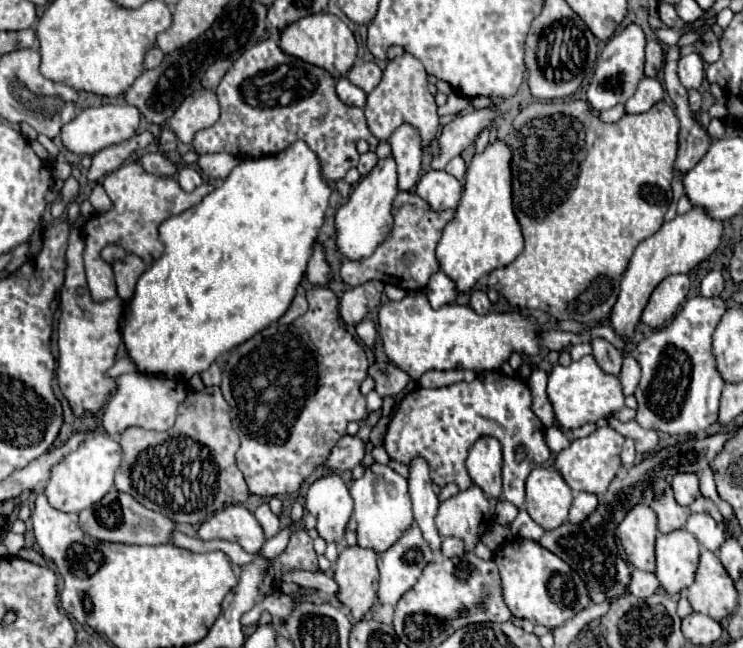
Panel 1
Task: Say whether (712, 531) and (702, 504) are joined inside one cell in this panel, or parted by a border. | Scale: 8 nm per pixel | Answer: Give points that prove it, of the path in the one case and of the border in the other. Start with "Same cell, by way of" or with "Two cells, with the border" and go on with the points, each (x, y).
Two cells, with the border (689, 514), (703, 513), (709, 515), (710, 517), (713, 517), (716, 521), (724, 521)

